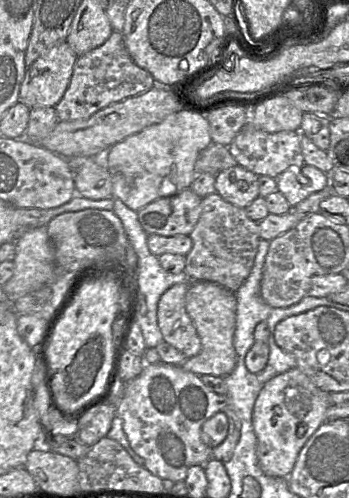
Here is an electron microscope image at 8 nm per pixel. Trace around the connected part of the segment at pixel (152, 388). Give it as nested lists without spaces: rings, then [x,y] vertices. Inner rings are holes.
[[[162,362],[145,364],[138,376],[125,383],[123,395],[116,405],[116,416],[123,420],[123,431],[131,448],[143,458],[144,467],[151,474],[172,482],[183,481],[189,467],[204,467],[212,459],[212,448],[200,438],[201,427],[214,414],[223,411],[226,395],[209,390],[198,375]]]

